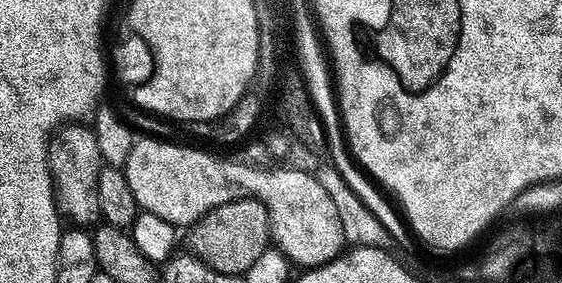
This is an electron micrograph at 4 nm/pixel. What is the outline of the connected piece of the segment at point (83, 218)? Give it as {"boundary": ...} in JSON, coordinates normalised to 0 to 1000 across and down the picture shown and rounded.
{"boundary":[[[116,442],[85,495],[85,594],[93,615],[93,668],[100,739],[123,792],[157,809],[180,784],[174,739],[174,633],[181,565],[169,459],[157,442]]]}

